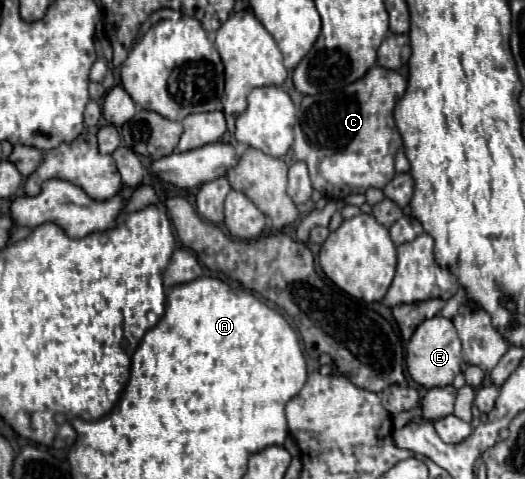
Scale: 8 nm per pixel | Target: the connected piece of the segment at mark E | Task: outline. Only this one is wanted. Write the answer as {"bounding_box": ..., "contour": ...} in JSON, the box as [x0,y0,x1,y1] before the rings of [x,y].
{"bounding_box":[406,316,462,388],"contour":[[[434,316],[432,320],[424,320],[424,324],[416,328],[406,348],[406,368],[412,380],[420,386],[436,388],[452,384],[454,376],[462,370],[462,344],[452,320],[444,316]]]}

